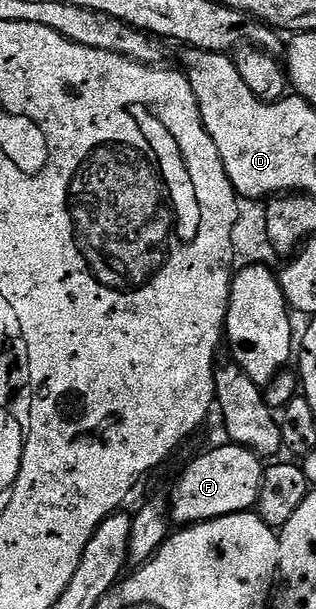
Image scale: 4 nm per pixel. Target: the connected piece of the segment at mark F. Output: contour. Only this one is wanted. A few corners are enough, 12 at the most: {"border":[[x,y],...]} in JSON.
{"border":[[224,443],[182,470],[174,525],[256,509],[262,457]]}

